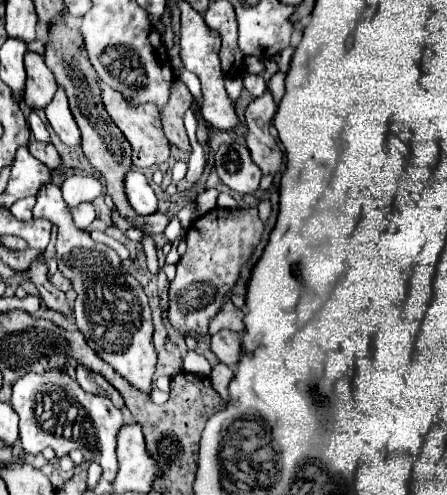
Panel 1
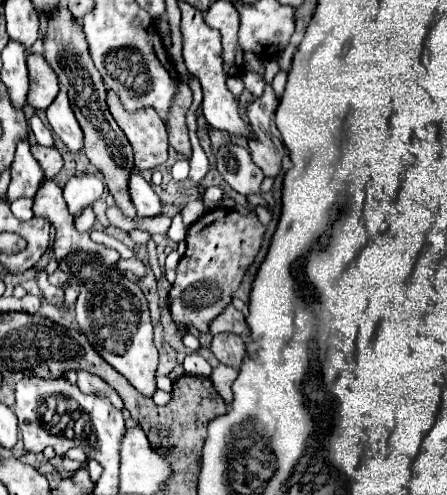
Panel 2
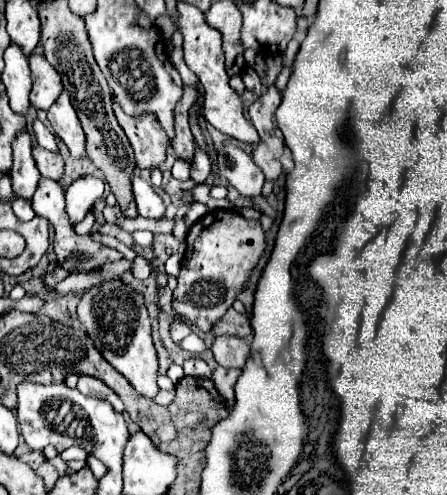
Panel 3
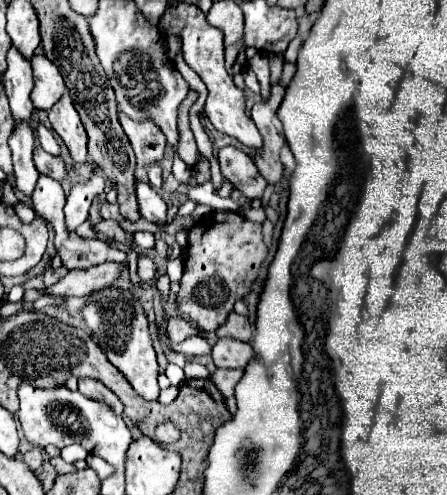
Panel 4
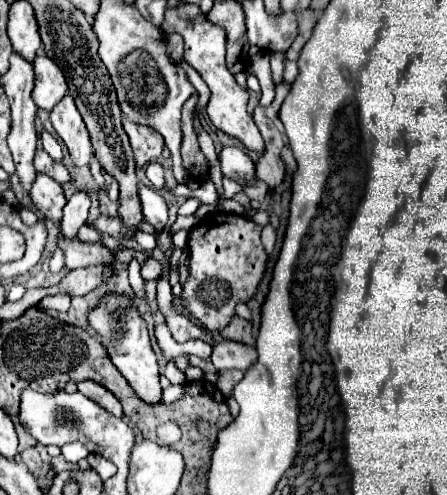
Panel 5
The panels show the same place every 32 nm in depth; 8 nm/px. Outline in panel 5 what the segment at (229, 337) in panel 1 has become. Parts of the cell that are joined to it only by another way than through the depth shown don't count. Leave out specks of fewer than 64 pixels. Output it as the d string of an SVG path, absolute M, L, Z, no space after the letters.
M222 340L220 344L214 346L210 360L216 370L230 370L230 368L248 370L258 360L258 352L254 346Z

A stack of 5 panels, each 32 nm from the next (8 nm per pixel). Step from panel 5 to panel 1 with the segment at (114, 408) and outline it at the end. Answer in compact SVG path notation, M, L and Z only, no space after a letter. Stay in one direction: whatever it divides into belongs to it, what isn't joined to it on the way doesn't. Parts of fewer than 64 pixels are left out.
M82 366L76 368L76 380L80 384L80 388L84 388L84 392L90 392L90 394L102 394L102 396L108 396L116 408L122 408L124 406L124 400L120 396L118 390L114 390L100 374L94 374L94 372L88 372L84 370Z

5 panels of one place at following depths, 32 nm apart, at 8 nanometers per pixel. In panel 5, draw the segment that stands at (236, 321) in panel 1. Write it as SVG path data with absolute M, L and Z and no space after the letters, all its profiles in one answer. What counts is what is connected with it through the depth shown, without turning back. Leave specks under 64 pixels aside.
M234 316L232 324L226 330L222 330L222 336L226 340L238 340L238 342L248 344L248 346L256 344L256 338L252 334L252 324L246 322L246 320L242 320L242 318L238 318L238 316Z

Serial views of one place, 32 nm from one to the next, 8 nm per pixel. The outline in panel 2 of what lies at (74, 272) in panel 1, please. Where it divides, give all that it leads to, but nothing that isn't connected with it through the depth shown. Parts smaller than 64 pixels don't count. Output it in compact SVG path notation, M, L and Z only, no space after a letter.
M44 180L34 196L34 216L48 218L56 228L56 260L58 268L72 276L82 276L86 282L78 288L76 300L76 320L80 330L88 336L90 344L100 352L100 356L118 370L140 394L154 396L156 392L156 366L158 350L152 342L152 322L146 298L142 290L126 280L120 272L110 266L118 262L118 252L90 240L88 234L80 234L74 228L72 216L68 216L66 202L62 198L62 188L54 180Z

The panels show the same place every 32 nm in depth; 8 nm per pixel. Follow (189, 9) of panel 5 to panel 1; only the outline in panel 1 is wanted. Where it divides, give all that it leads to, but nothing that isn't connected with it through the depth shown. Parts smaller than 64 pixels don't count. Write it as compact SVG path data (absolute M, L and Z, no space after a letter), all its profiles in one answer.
M178 2L182 12L182 38L180 38L180 56L186 66L186 70L194 72L202 82L202 94L204 100L200 104L204 120L218 130L236 130L240 126L240 118L236 116L234 102L230 100L226 88L224 88L224 74L220 68L220 34L216 30L210 30L202 18L200 12L196 12L188 2Z

